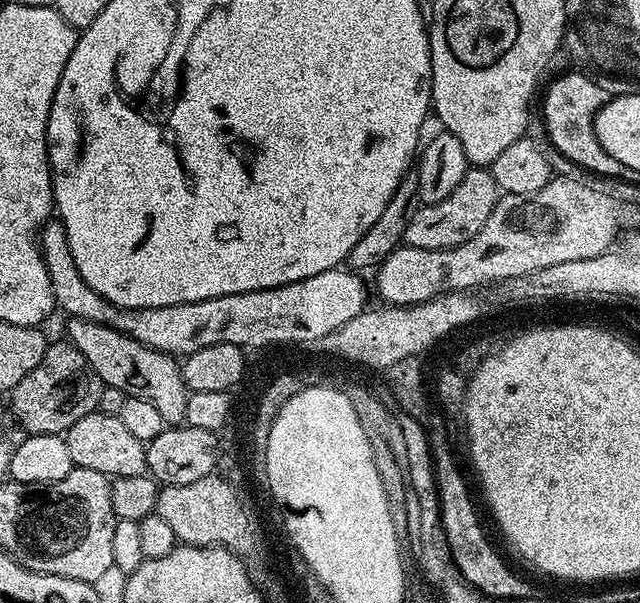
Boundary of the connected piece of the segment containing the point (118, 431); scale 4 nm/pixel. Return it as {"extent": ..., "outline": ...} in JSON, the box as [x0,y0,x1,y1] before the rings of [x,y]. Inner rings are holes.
{"extent":[63,411,149,479],"outline":[[[98,411],[83,415],[83,419],[71,423],[71,427],[63,436],[71,454],[71,463],[76,468],[99,471],[110,479],[143,476],[147,473],[149,454],[146,442],[135,439],[135,435],[127,431],[126,425],[116,412]]]}

